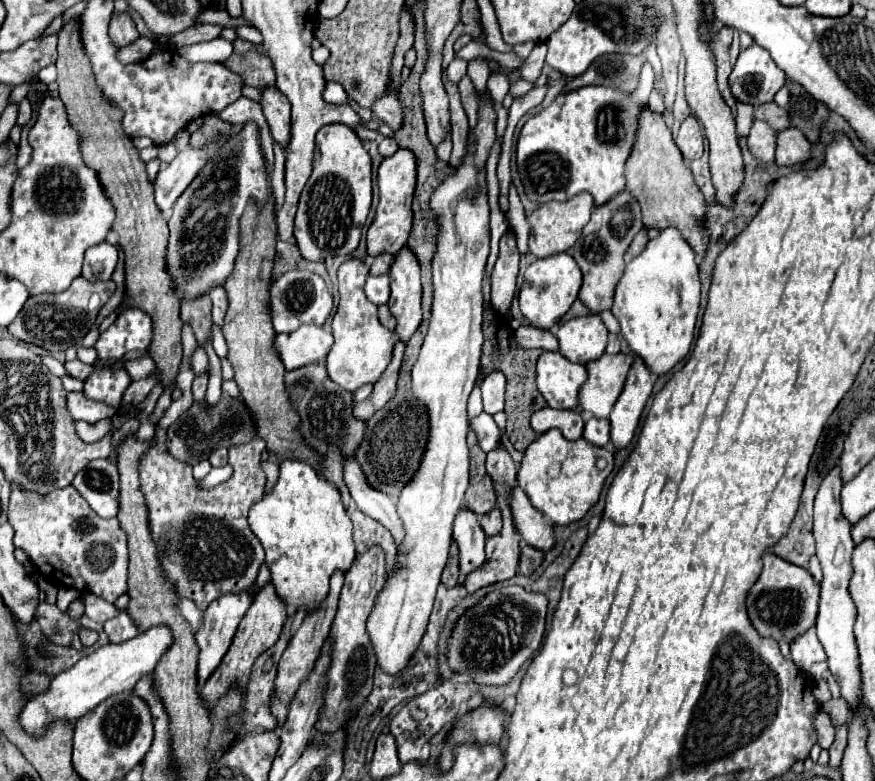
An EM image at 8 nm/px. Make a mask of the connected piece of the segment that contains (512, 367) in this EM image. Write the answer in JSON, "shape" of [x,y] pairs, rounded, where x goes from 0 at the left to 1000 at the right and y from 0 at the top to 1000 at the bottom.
{"shape":[[[553,355],[553,449],[551,449],[551,488],[558,478],[562,475],[574,475],[578,480],[578,534],[581,534],[581,547],[578,547],[578,557],[583,562],[583,567],[587,570],[587,575],[599,577],[615,557],[610,554],[610,549],[606,547],[606,534],[610,526],[622,524],[624,513],[617,506],[615,496],[613,496],[613,462],[617,457],[617,447],[603,449],[597,447],[585,426],[585,419],[581,411],[569,411],[569,401],[562,398],[560,393],[560,355]]]}

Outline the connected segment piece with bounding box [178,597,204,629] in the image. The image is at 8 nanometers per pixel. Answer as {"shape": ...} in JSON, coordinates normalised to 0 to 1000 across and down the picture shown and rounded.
{"shape":[[[206,764],[206,770],[203,770],[203,772],[208,772],[206,785],[217,795],[217,800],[219,800],[222,805],[226,805],[226,803],[231,800],[231,787],[233,787],[233,782],[231,782],[231,780],[226,780],[217,767],[210,767],[210,764]]]}

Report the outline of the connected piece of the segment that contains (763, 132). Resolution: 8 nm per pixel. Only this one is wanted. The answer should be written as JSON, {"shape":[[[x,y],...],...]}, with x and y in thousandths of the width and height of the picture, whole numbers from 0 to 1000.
{"shape":[[[862,155],[855,173],[857,196],[871,206],[885,206],[887,196],[887,168],[878,160],[878,155]]]}

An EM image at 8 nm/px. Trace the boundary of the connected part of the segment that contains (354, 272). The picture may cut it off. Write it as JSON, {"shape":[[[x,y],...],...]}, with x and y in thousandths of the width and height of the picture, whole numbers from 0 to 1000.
{"shape":[[[398,332],[386,344],[386,373],[389,391],[379,406],[379,429],[382,442],[373,457],[373,472],[382,490],[395,501],[407,501],[418,490],[430,490],[437,475],[448,460],[448,447],[453,429],[434,416],[430,403],[430,391],[416,378],[416,362],[421,355],[421,339],[414,332]]]}

